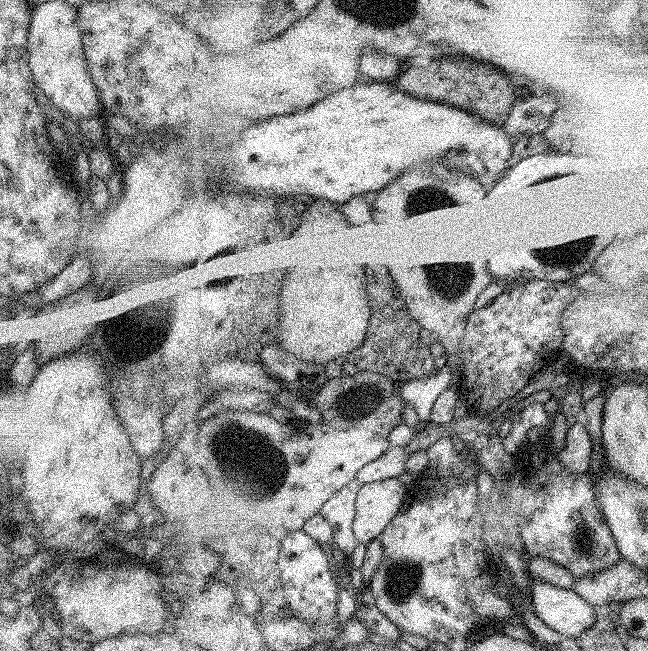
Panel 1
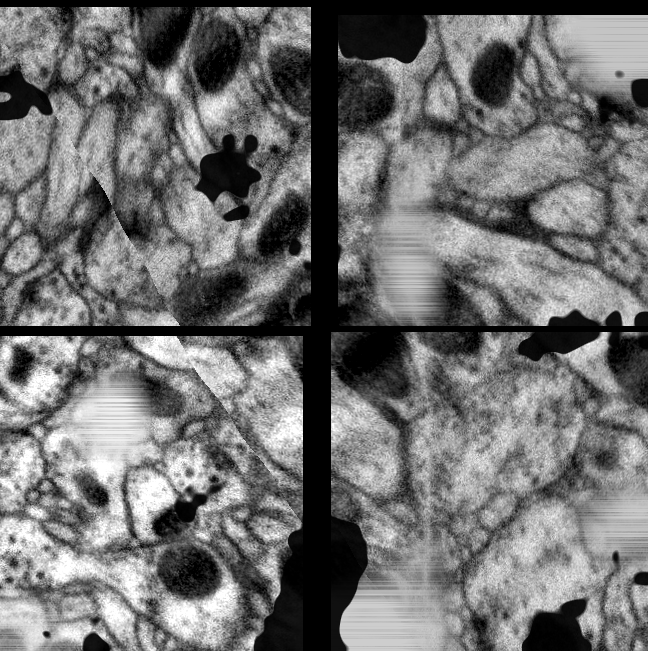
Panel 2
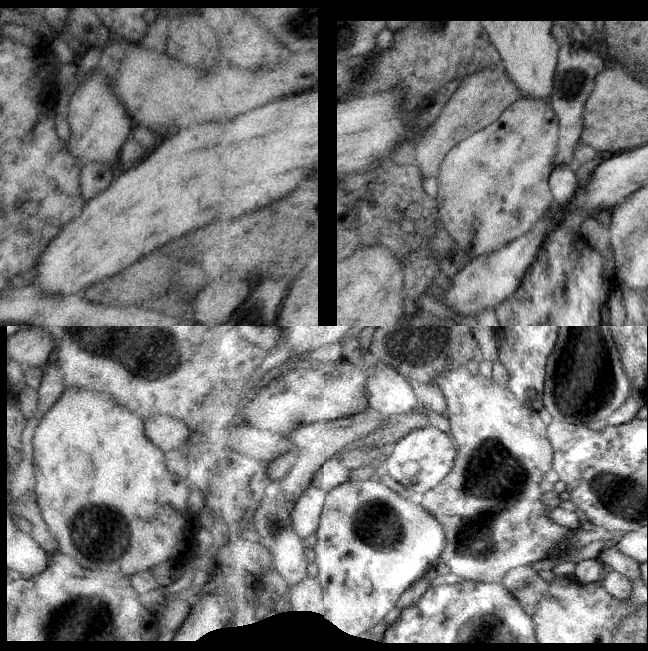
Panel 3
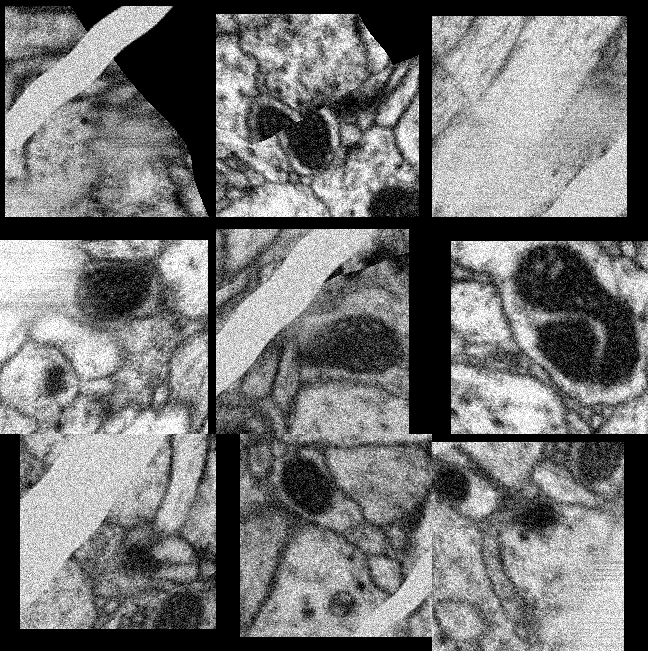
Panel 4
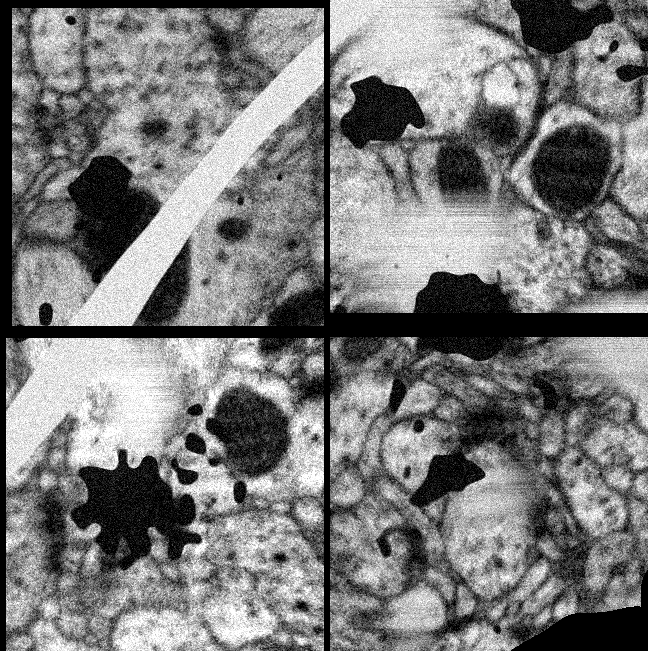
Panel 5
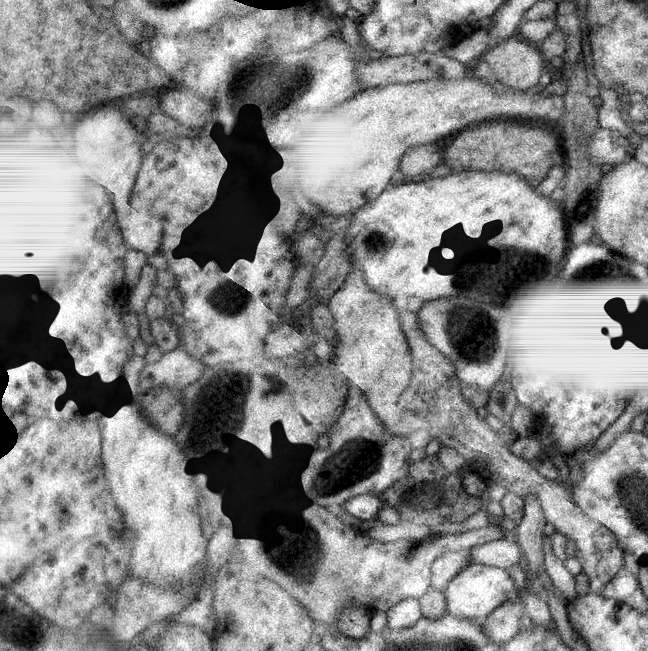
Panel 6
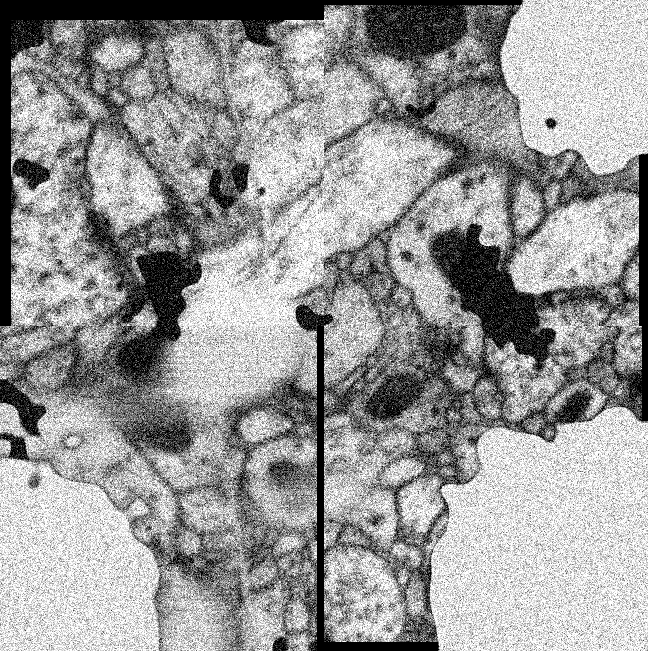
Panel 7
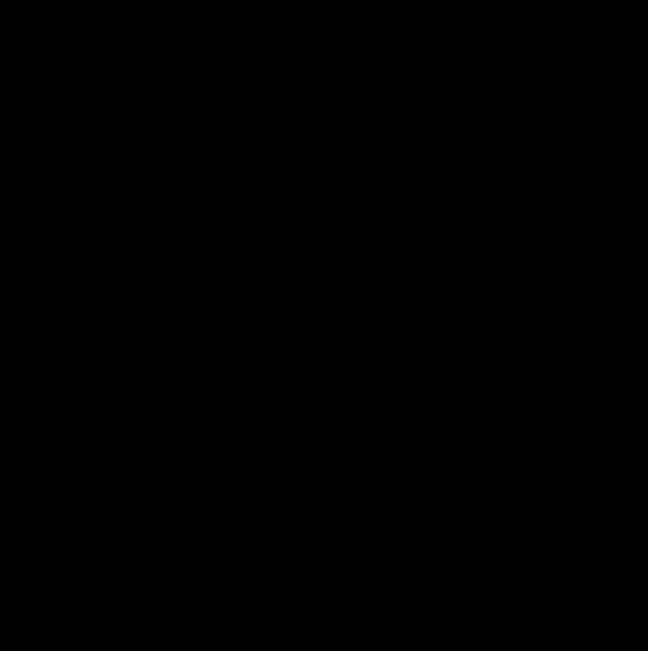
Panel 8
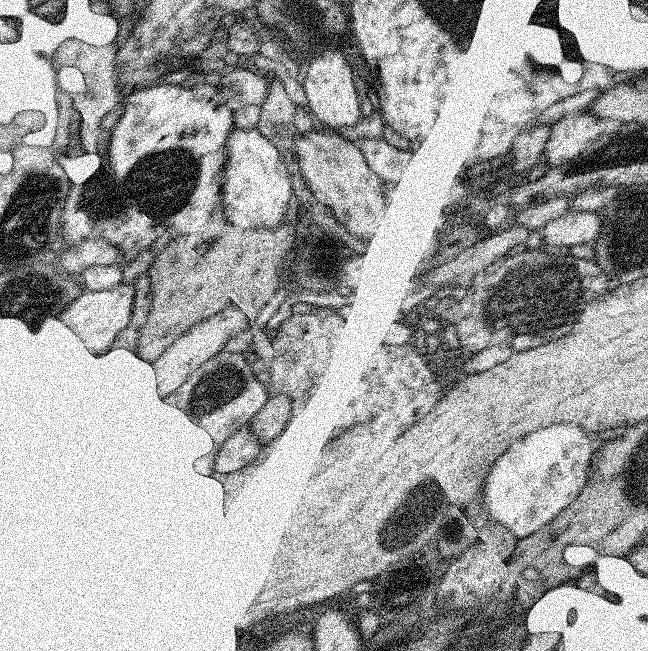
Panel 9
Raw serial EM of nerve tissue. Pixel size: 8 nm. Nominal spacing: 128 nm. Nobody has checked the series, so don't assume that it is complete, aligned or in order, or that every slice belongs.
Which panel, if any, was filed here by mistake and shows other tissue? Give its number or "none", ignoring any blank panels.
9

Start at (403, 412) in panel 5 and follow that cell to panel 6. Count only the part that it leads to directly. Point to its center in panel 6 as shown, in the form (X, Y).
(501, 553)

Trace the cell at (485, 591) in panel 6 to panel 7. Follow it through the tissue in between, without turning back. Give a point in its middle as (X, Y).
(422, 502)

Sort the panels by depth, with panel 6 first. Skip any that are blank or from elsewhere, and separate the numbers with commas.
6, 5, 1, 7, 4, 3, 2

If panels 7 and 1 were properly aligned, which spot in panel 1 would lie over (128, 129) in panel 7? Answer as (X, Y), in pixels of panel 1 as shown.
(68, 25)

